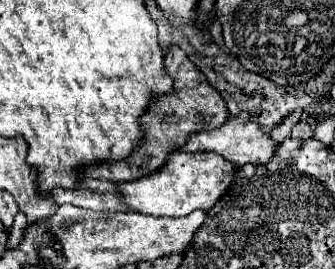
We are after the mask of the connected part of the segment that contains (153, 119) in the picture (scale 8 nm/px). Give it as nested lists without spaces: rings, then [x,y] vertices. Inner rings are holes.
[[[169,47],[169,51],[165,53],[165,71],[175,79],[175,89],[169,95],[161,95],[163,99],[161,97],[155,99],[155,103],[151,103],[151,111],[147,111],[141,117],[141,125],[145,129],[143,147],[135,149],[135,153],[131,153],[131,157],[123,161],[107,161],[101,165],[87,167],[85,177],[109,179],[113,183],[127,183],[127,181],[147,177],[159,171],[167,163],[169,155],[181,149],[193,133],[213,131],[229,119],[227,105],[223,103],[223,97],[219,95],[219,91],[215,91],[207,83],[205,75],[195,69],[195,65],[187,59],[187,55],[179,47]]]

